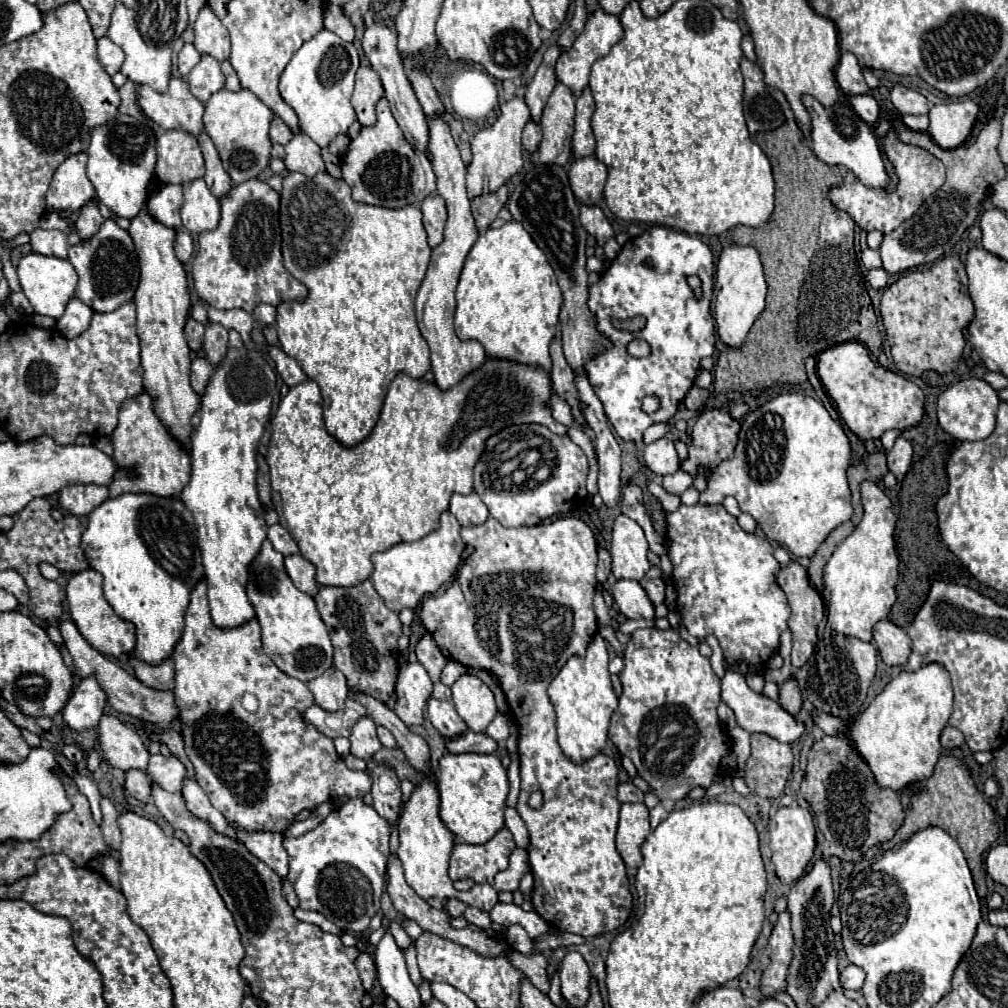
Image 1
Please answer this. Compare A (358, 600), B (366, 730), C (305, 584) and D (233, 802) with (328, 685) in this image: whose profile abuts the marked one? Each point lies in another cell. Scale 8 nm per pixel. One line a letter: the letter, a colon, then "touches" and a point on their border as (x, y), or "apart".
A: touches (345, 677)
B: apart
C: apart
D: touches (311, 693)

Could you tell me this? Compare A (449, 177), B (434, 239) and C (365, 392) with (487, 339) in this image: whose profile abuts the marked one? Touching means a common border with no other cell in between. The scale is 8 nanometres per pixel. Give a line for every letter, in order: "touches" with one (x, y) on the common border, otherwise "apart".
A: touches (455, 304)
B: apart
C: apart

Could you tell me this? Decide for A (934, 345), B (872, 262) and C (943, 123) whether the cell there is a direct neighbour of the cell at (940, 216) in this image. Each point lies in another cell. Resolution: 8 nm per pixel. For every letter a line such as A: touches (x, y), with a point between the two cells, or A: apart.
A: touches (924, 266)
B: touches (880, 258)
C: touches (938, 144)

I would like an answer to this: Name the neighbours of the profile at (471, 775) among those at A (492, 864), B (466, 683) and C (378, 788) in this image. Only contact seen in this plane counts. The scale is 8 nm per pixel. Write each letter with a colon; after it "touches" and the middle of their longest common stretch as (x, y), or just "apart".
A: touches (483, 842)
B: apart
C: apart

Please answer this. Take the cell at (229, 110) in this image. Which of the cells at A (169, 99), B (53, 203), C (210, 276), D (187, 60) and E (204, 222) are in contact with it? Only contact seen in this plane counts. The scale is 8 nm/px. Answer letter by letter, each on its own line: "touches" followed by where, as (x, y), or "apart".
A: touches (202, 117)
B: apart
C: touches (247, 180)
D: apart
E: apart

